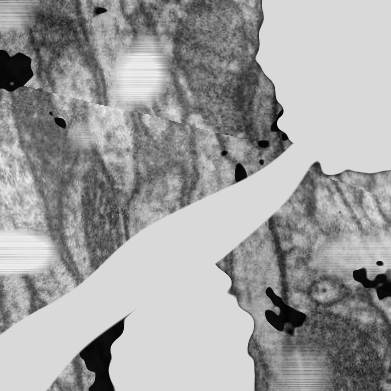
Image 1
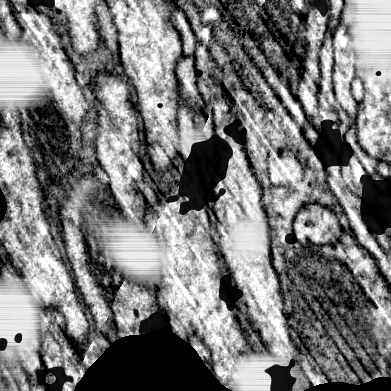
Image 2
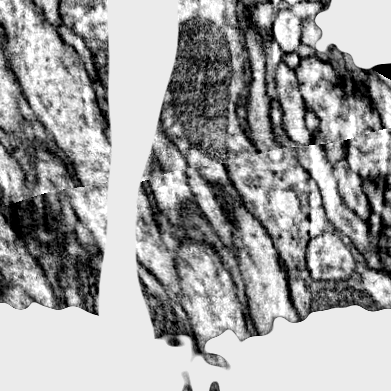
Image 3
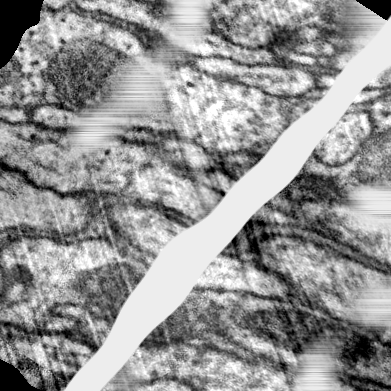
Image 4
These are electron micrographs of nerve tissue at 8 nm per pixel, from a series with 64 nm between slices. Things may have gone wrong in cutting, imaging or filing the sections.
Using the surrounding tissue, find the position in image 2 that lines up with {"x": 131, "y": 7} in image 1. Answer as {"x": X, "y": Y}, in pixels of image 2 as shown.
{"x": 167, "y": 17}

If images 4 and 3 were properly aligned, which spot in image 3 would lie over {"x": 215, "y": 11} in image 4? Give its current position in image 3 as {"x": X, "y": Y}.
{"x": 325, "y": 127}

